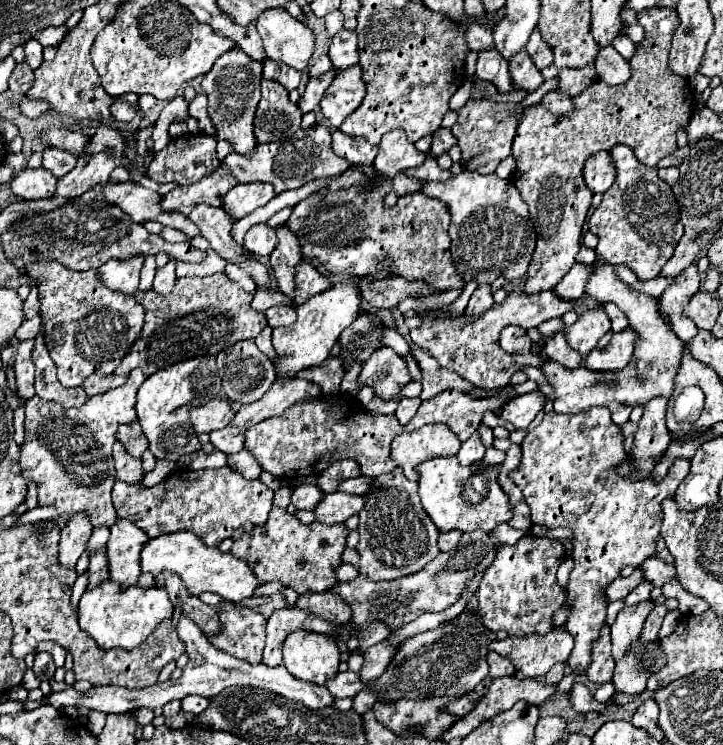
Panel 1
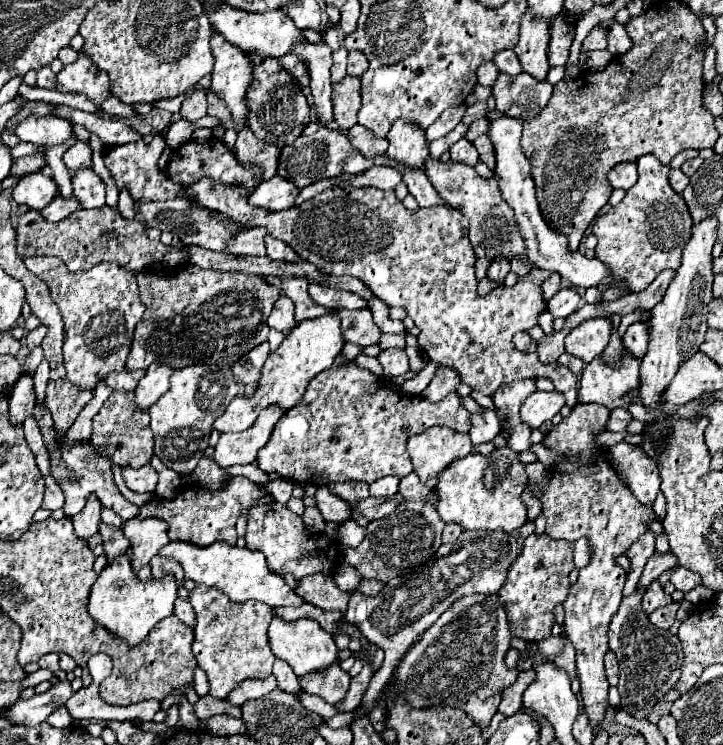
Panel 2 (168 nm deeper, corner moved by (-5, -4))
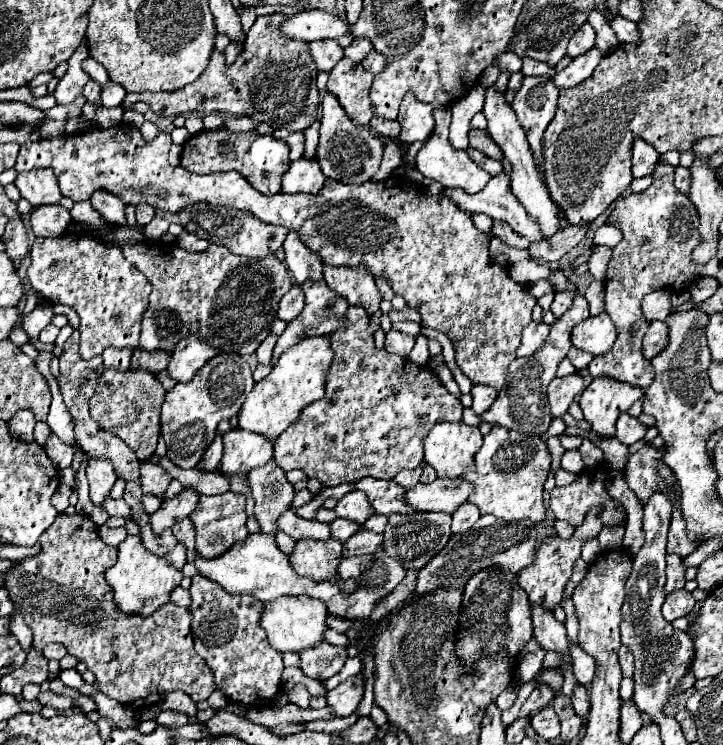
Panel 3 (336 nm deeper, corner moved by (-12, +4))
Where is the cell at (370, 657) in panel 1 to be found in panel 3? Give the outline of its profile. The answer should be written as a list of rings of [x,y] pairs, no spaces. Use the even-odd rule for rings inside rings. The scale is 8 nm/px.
[[[360,672],[338,684],[334,690],[330,690],[326,702],[334,708],[336,716],[350,716],[358,708],[362,694],[364,694],[364,674]]]

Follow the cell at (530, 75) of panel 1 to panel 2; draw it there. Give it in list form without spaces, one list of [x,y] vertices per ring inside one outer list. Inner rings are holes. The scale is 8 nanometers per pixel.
[[[527,10],[521,18],[521,38],[513,48],[523,66],[523,72],[535,76],[537,80],[545,80],[549,72],[547,46],[551,40],[551,22],[553,20],[537,18],[531,10]]]

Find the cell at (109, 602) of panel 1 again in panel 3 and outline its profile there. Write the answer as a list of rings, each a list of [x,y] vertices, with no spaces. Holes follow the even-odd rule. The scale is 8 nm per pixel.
[[[128,536],[118,546],[118,560],[112,568],[106,570],[104,578],[114,592],[114,604],[120,612],[150,616],[152,612],[170,602],[172,588],[180,586],[184,564],[186,564],[186,548],[182,544],[178,544],[166,556],[154,556],[142,546],[140,536]]]

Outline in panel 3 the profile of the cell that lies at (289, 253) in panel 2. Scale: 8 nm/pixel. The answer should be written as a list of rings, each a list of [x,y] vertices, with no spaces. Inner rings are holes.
[[[288,232],[282,248],[286,252],[286,264],[298,284],[302,284],[304,280],[320,280],[322,278],[320,256],[314,254],[310,248],[306,248],[306,244],[296,236],[296,232]]]

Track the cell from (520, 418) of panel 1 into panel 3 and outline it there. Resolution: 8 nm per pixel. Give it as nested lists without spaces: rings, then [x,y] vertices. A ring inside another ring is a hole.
[[[572,374],[566,378],[554,378],[548,386],[548,404],[552,418],[560,418],[566,414],[568,406],[572,404],[574,396],[584,390],[580,374]]]

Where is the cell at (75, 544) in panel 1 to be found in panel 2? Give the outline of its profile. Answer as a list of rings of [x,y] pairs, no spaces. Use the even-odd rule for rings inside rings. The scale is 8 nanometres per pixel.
[[[89,496],[85,502],[85,508],[73,516],[73,526],[77,536],[81,536],[83,540],[89,540],[93,534],[97,534],[97,526],[99,526],[99,512],[101,512],[101,502],[97,496]]]

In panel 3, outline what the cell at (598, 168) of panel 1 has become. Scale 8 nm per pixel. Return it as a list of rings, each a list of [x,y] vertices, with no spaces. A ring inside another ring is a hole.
[[[636,140],[632,146],[632,176],[642,178],[650,176],[654,170],[654,164],[658,162],[658,152],[646,144],[644,140]]]

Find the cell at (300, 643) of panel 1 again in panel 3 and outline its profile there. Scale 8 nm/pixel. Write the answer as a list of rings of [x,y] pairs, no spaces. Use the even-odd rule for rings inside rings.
[[[284,596],[274,602],[268,602],[260,620],[260,626],[268,632],[268,642],[278,652],[302,652],[304,648],[312,648],[324,640],[328,630],[326,624],[328,612],[320,600],[312,600],[306,596]]]

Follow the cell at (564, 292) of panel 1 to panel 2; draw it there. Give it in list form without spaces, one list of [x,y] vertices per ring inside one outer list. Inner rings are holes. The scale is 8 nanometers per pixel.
[[[561,288],[549,302],[547,302],[547,310],[555,316],[555,318],[567,318],[571,312],[575,312],[579,306],[579,294],[573,288]]]

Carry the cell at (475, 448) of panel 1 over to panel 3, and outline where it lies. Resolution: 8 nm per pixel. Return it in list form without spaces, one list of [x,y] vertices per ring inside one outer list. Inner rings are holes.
[[[474,384],[474,388],[472,388],[472,398],[474,398],[472,410],[474,410],[474,414],[482,416],[494,404],[496,396],[498,396],[498,392],[494,388],[482,386],[482,384]]]

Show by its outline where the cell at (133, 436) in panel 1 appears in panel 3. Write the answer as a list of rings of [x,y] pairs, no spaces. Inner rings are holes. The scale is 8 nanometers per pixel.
[[[104,370],[94,396],[90,398],[90,416],[114,436],[120,436],[138,456],[138,460],[148,460],[160,436],[160,406],[164,402],[166,390],[162,388],[160,380],[150,372],[118,372],[118,370]]]

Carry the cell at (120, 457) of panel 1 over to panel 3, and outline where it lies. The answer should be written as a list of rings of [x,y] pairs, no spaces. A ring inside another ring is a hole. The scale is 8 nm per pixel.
[[[154,462],[140,464],[140,484],[142,484],[144,494],[154,494],[154,496],[162,498],[170,480],[172,480],[172,476],[160,464],[154,464]]]

